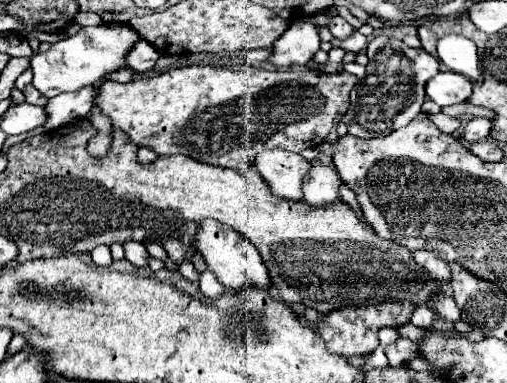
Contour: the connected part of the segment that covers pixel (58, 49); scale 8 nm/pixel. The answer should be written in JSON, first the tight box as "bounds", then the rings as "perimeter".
{"bounds":[31,24,139,98],"perimeter":[[[101,24],[95,28],[81,28],[75,36],[69,36],[53,44],[47,52],[31,58],[31,84],[41,90],[45,98],[53,98],[63,92],[73,92],[87,84],[97,84],[109,72],[125,68],[125,56],[137,40],[139,34],[127,24]]]}

